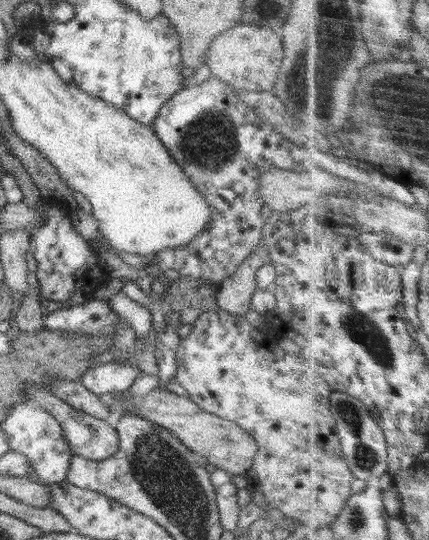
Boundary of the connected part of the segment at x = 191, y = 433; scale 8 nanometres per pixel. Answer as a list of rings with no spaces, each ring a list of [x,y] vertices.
[[[153,389],[147,396],[119,399],[115,394],[101,396],[102,401],[110,408],[123,412],[135,412],[141,418],[147,418],[173,432],[187,448],[205,457],[209,464],[231,475],[246,474],[253,466],[258,452],[257,440],[243,430],[237,423],[221,418],[201,409],[191,399],[180,397],[172,392]]]

